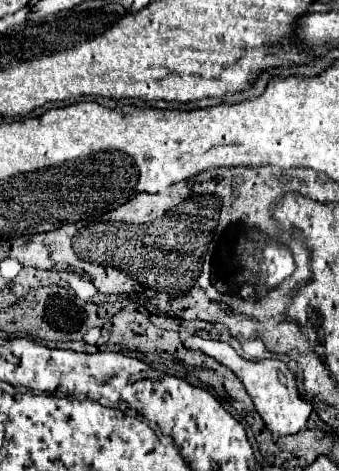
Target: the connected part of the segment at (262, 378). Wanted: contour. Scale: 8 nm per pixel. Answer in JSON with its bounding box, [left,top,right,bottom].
[184,335,314,441]

